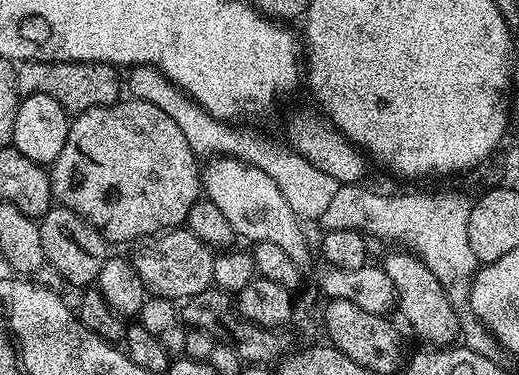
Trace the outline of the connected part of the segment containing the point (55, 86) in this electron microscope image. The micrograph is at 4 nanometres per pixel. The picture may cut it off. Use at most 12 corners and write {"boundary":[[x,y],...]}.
{"boundary":[[108,63],[17,64],[19,96],[67,112],[111,107],[124,83]]}

